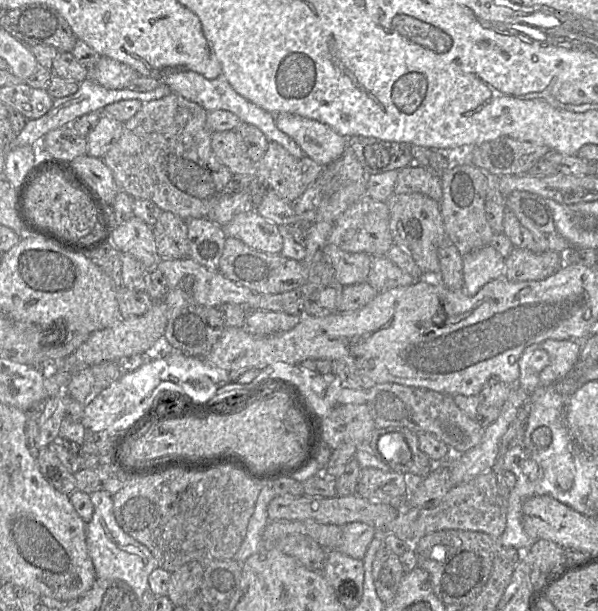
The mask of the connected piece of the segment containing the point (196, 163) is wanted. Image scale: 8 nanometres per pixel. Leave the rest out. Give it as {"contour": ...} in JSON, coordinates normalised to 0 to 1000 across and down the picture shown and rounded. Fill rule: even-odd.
{"contour":[[[291,151],[239,169],[236,178],[207,201],[199,231],[171,257],[201,313],[211,314],[222,326],[249,327],[271,345],[288,347],[306,360],[344,357],[390,288],[355,245],[356,218],[344,205],[346,185],[331,170]]]}

